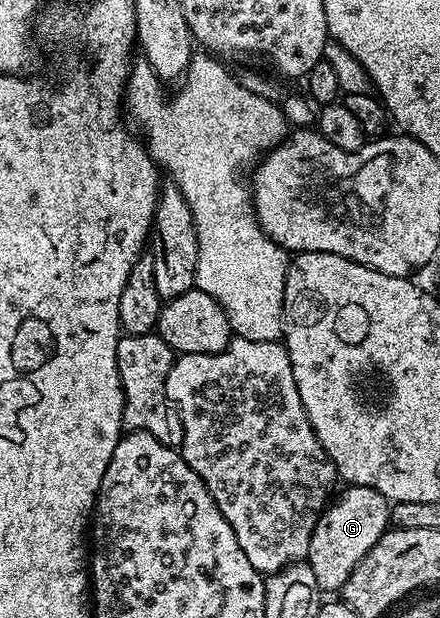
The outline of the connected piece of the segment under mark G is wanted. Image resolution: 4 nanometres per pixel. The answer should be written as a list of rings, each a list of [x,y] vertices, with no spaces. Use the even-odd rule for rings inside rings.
[[[348,485],[346,489],[339,499],[336,497],[323,511],[309,540],[305,562],[313,568],[313,576],[317,576],[317,584],[323,592],[342,591],[353,568],[361,564],[363,557],[379,543],[381,536],[391,526],[392,503],[384,494],[364,486]]]

